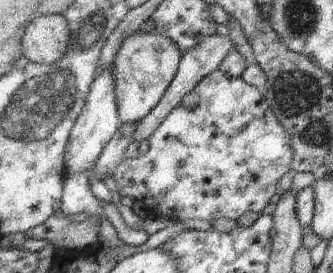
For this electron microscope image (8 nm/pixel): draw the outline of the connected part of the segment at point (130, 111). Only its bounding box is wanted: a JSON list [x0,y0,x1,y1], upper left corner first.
[115,29,183,124]

